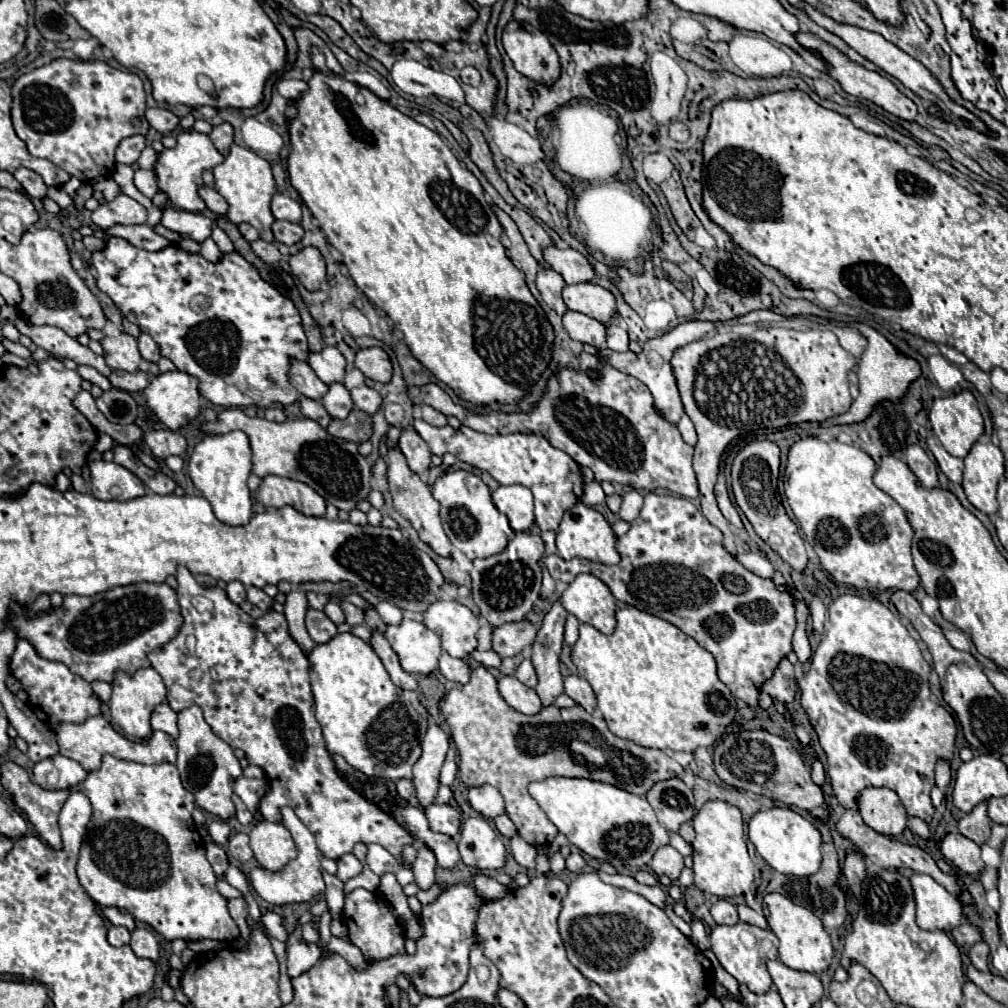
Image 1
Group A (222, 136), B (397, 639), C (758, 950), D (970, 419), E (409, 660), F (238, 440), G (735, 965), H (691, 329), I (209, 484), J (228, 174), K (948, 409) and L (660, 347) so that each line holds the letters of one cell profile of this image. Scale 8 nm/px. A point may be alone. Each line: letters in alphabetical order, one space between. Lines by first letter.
A
B E
C G
D K
F I
H L
J

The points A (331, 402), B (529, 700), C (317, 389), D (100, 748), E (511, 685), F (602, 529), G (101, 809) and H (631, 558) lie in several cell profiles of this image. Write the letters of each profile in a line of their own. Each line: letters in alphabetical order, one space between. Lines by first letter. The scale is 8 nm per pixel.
A
B E
C
D
F
G
H

